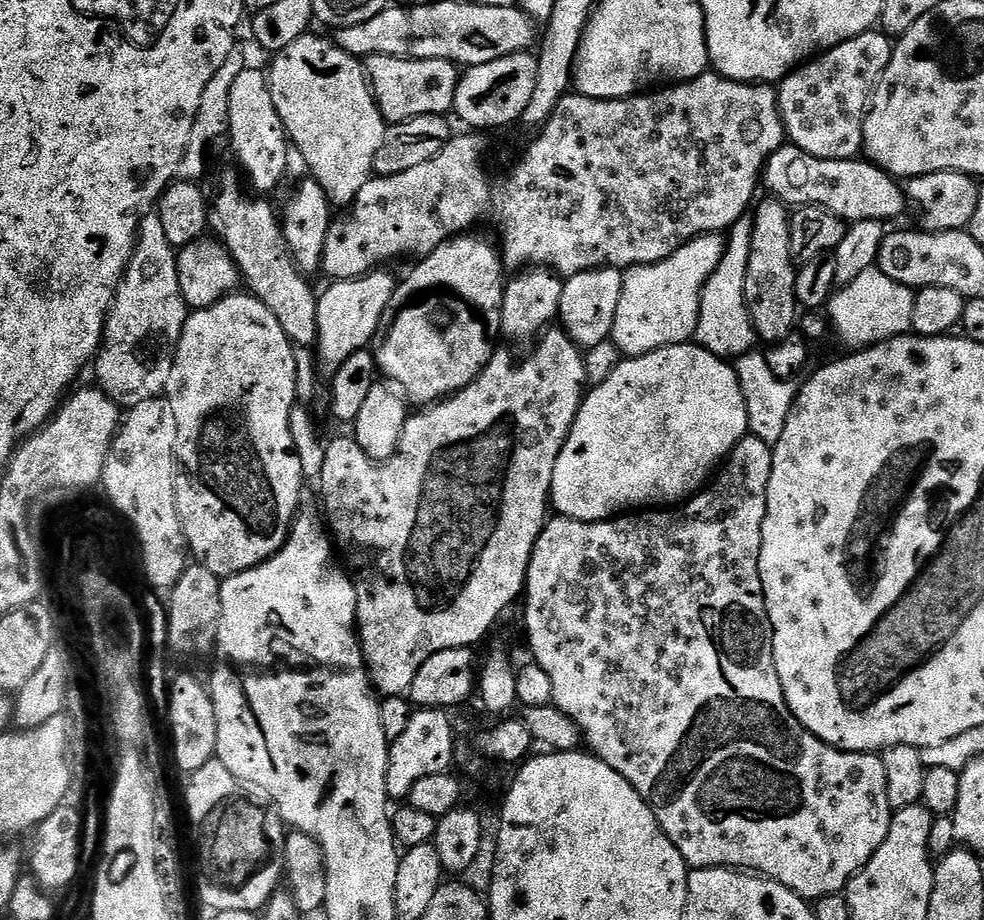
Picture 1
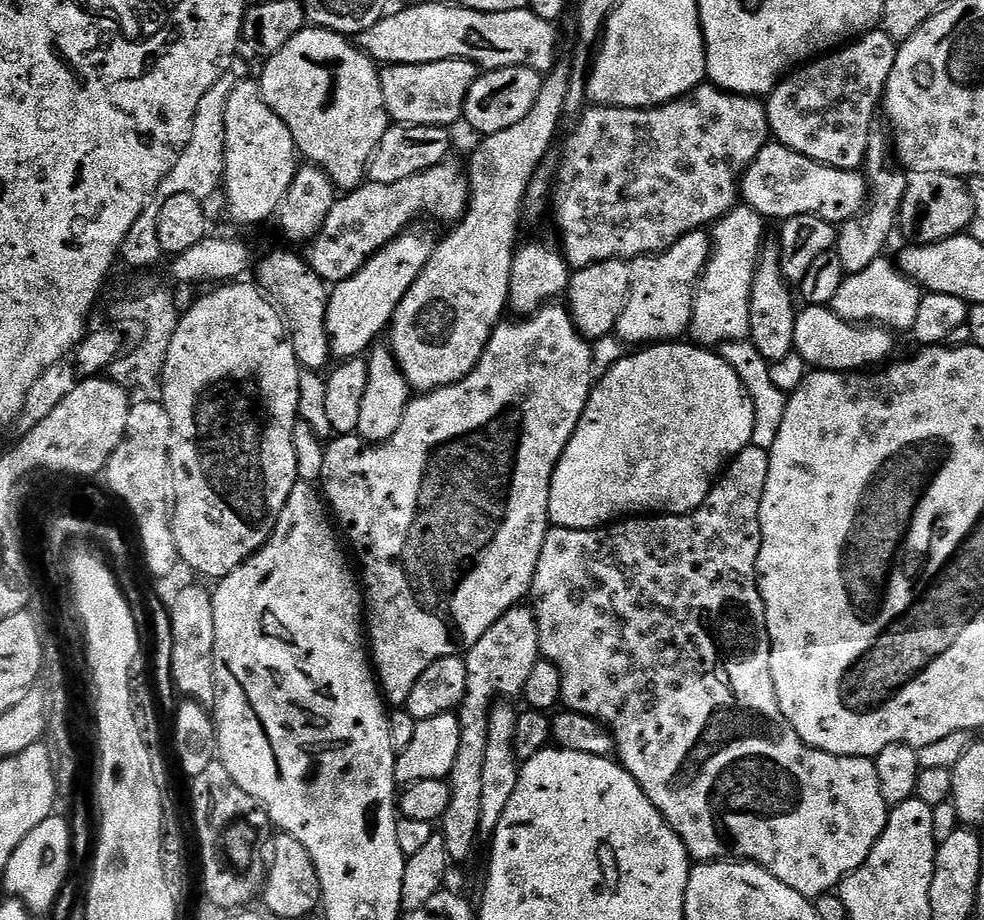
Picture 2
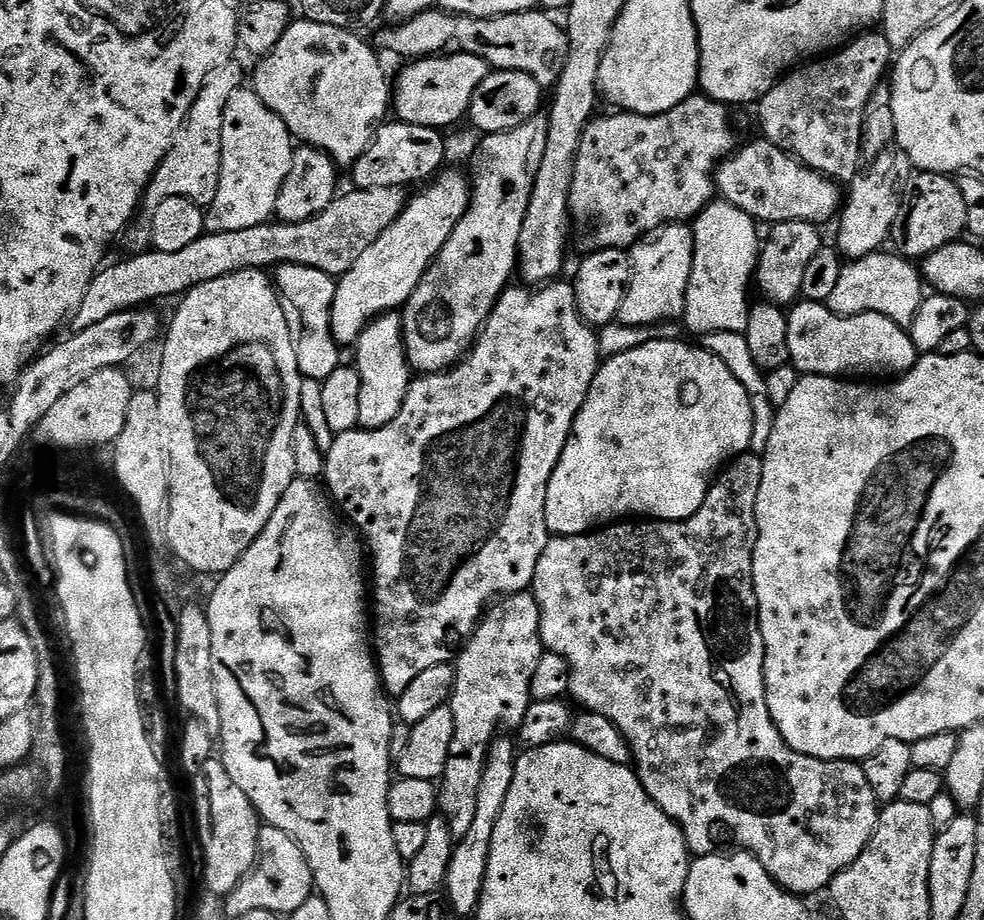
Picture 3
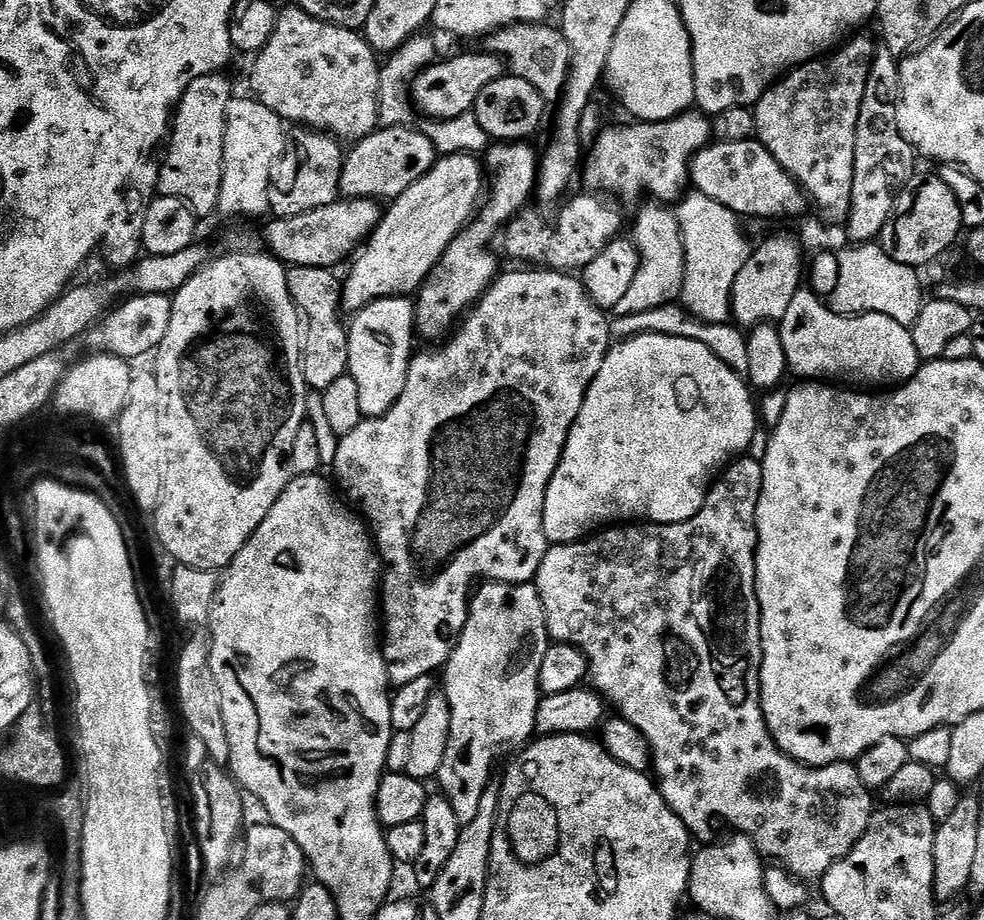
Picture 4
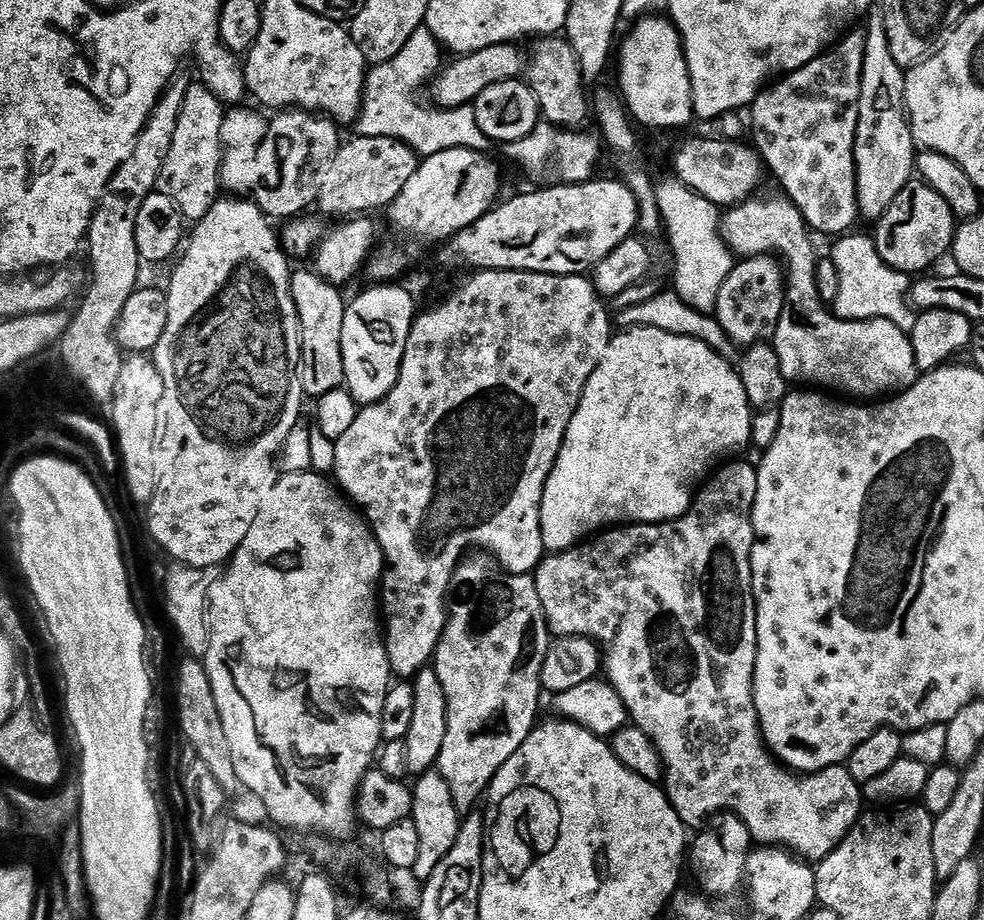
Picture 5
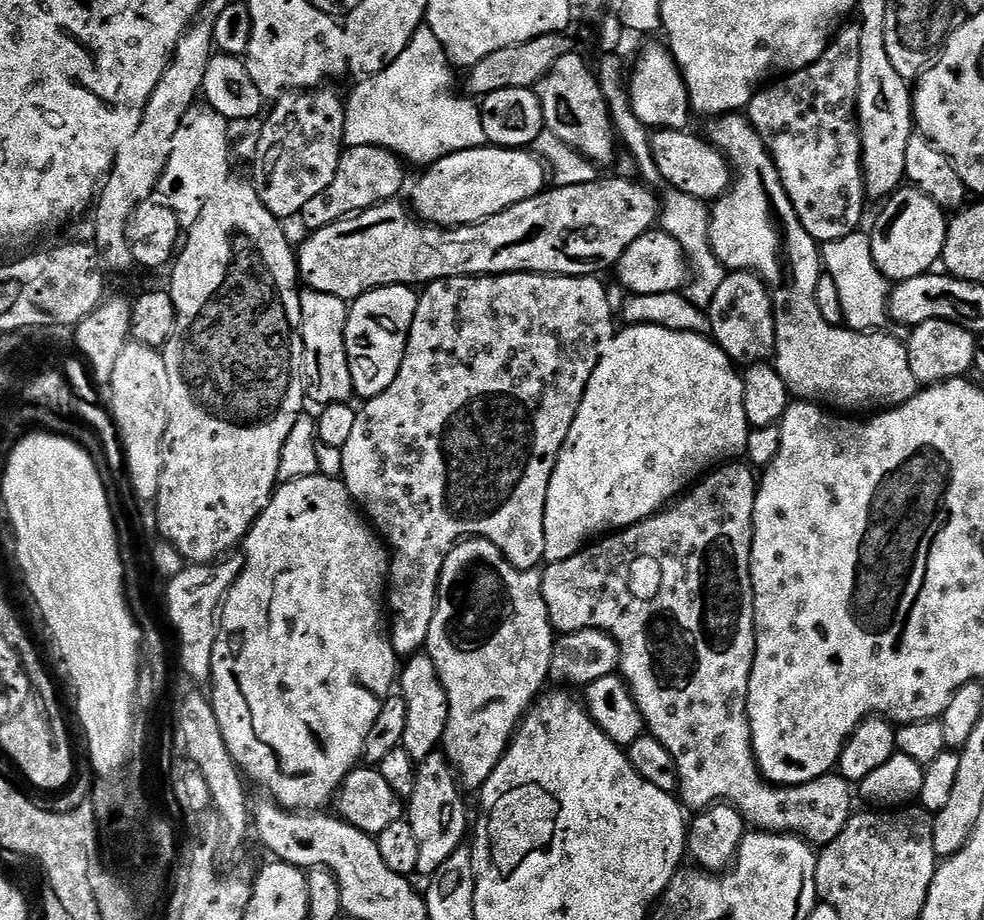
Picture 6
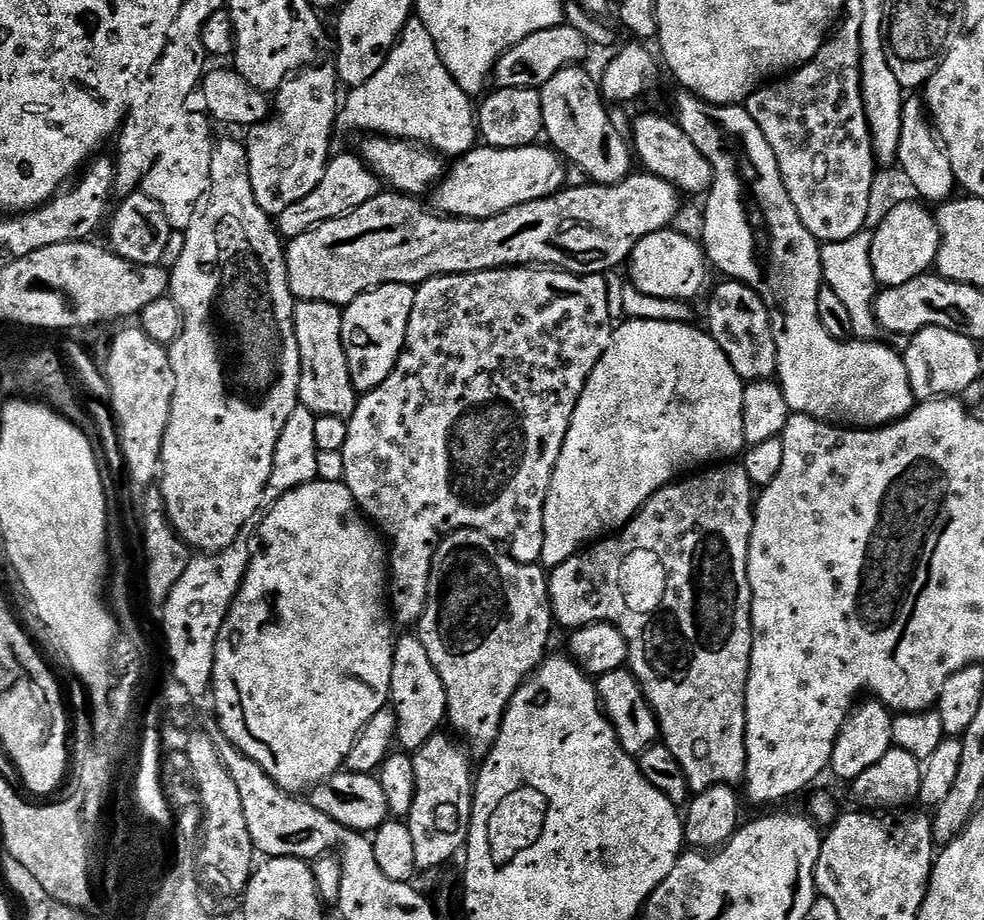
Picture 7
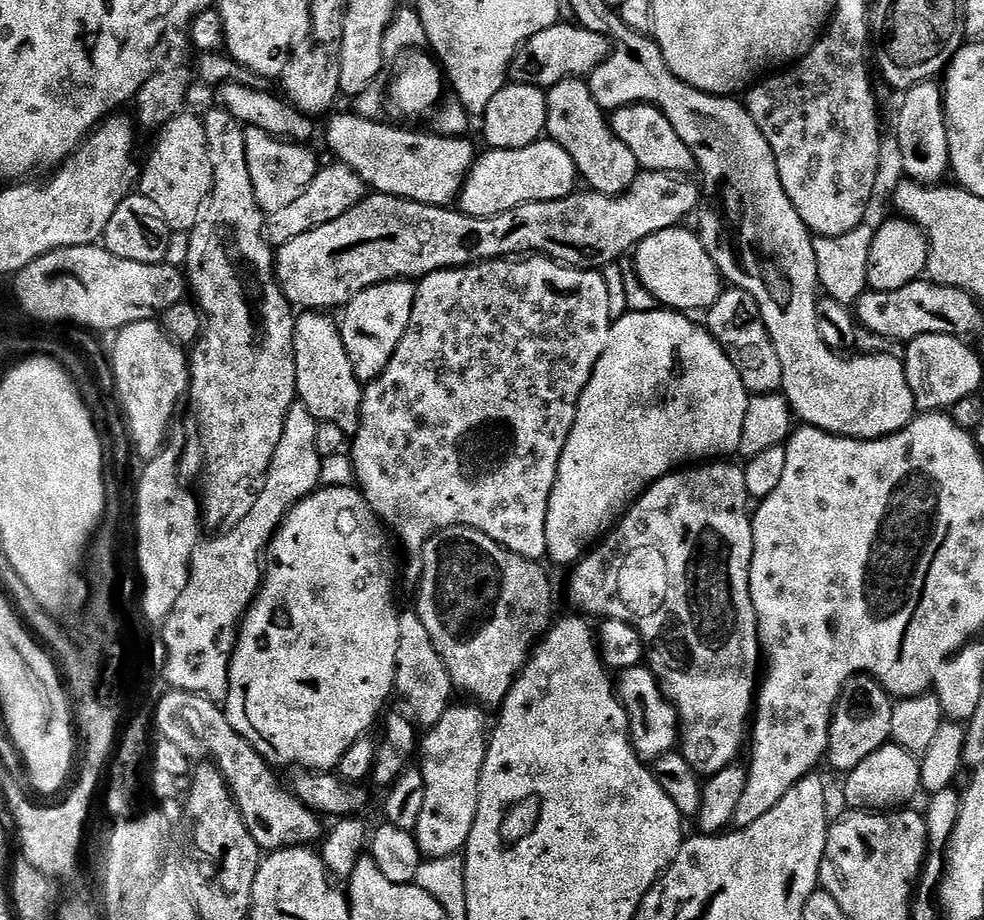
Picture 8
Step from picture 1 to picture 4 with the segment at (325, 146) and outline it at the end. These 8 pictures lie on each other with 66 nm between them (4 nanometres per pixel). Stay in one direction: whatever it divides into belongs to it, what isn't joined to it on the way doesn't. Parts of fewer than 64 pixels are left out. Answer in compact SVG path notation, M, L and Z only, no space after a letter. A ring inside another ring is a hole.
M291 6L277 15L270 42L255 53L252 88L256 92L252 92L289 125L355 142L378 127L381 65L376 59L377 53L359 31L319 21Z

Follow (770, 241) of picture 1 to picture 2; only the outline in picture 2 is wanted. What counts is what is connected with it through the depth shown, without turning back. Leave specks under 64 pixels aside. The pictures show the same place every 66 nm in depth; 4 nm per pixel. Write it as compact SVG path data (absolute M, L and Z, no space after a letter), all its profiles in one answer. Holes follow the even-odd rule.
M768 246L760 253L756 272L753 274L749 310L750 328L747 339L752 341L752 345L756 347L758 354L762 354L762 358L769 364L782 362L782 358L789 356L796 346L794 322L796 321L798 304L794 299L793 289L782 274L779 247L772 246L772 248L769 248ZM792 296L794 301L792 301Z

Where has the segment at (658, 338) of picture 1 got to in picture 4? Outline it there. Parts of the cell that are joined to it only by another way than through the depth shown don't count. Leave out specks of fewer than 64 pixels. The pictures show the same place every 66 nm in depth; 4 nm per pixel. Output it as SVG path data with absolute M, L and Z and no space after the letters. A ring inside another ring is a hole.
M648 202L637 214L636 229L630 236L640 255L640 265L638 274L634 274L634 282L630 282L626 295L618 301L618 306L614 309L615 315L633 316L658 306L677 303L683 288L686 258L683 254L683 234L675 211L663 203Z

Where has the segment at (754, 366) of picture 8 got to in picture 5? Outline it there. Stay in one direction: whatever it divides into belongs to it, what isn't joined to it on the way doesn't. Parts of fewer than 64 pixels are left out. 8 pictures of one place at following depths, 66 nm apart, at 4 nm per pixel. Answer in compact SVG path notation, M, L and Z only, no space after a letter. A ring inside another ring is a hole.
M775 255L750 256L734 264L729 277L722 283L714 311L717 322L733 344L762 344L775 337L784 309L785 283L785 269Z

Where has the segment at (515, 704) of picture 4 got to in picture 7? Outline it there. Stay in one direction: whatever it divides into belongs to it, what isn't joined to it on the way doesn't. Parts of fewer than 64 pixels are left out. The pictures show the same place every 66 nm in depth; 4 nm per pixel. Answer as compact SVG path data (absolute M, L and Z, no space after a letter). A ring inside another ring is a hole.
M463 528L443 537L440 543L436 545L436 554L432 563L432 577L428 587L428 605L424 607L424 613L420 615L418 635L422 646L426 646L426 654L430 654L430 662L434 662L434 670L438 670L438 678L442 678L442 686L446 686L447 723L452 724L453 729L451 728L451 731L457 737L462 738L463 743L473 753L486 754L492 749L493 742L498 738L502 718L506 714L508 704L514 698L514 694L518 691L520 685L544 663L546 653L549 651L549 649L547 650L548 639L552 636L552 628L554 629L554 617L550 594L548 593L548 576L539 563L520 564L497 541L491 540L484 532L479 532L473 528Z

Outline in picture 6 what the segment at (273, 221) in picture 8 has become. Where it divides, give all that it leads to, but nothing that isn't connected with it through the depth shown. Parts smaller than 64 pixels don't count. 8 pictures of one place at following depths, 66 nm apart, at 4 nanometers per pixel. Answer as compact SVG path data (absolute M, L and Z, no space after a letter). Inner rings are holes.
M378 146L348 148L338 162L338 174L334 174L334 182L330 182L330 186L326 186L318 198L310 198L310 202L306 202L299 219L304 220L308 230L315 230L330 226L346 216L355 216L358 212L373 208L375 204L397 199L404 188L404 167L405 161L390 149Z

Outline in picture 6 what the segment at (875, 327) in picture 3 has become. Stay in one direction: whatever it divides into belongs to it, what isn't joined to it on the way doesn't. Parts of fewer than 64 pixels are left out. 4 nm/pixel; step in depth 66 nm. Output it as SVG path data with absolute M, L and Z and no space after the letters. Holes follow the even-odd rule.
M727 113L721 117L713 119L709 124L707 139L723 152L724 157L728 159L729 164L734 169L734 179L732 187L725 192L719 200L711 205L711 220L709 222L709 242L712 244L713 252L728 270L743 270L745 272L754 272L765 284L768 285L768 291L772 293L772 311L776 314L776 350L774 353L774 366L778 374L782 374L782 382L786 382L789 393L793 397L801 400L810 400L821 406L831 406L836 410L843 410L848 414L868 414L873 410L887 410L896 408L899 404L904 404L910 398L914 398L918 391L918 385L914 378L914 370L910 370L910 358L908 357L908 346L903 339L895 340L884 330L873 330L870 332L857 332L854 328L841 326L840 324L831 324L822 318L822 310L818 310L818 298L816 297L815 287L810 286L810 282L815 282L822 274L822 252L818 247L818 242L806 234L786 190L782 186L782 178L776 169L776 163L768 152L768 147L762 142L762 138L752 129L747 117L739 113Z

